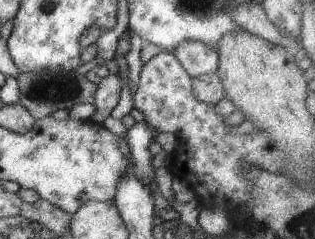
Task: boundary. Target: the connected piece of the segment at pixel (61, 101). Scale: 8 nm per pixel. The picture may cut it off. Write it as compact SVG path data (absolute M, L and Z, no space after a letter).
M51 67L30 72L19 73L16 76L17 87L19 88L19 101L23 108L35 119L44 118L57 110L68 110L77 104L94 102L96 85L86 79L85 74L61 72L52 70Z

